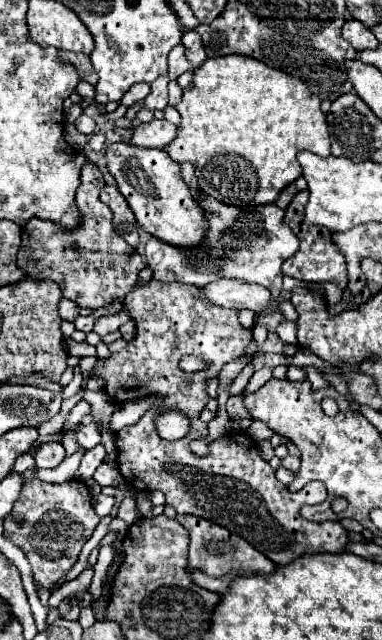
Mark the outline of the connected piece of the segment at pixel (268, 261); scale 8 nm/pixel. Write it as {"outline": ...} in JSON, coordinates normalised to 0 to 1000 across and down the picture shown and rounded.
{"outline":[[[471,255],[476,280],[497,292],[513,320],[534,330],[545,358],[534,377],[508,386],[471,386],[393,370],[382,380],[382,411],[403,423],[403,436],[424,439],[471,439],[534,448],[576,436],[623,436],[644,442],[670,442],[723,464],[738,455],[738,411],[780,392],[780,370],[738,345],[743,330],[717,317],[670,320],[660,327],[592,320],[550,305],[539,305],[508,273],[497,255]]]}

